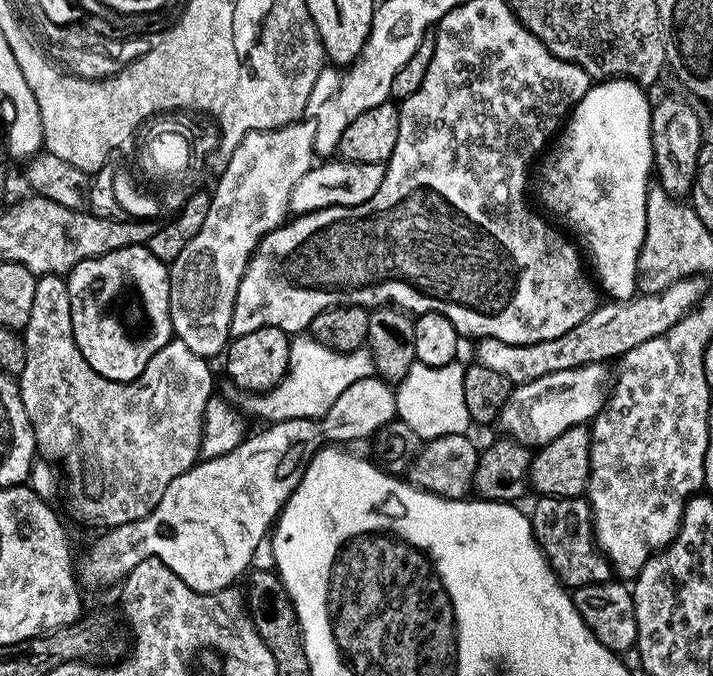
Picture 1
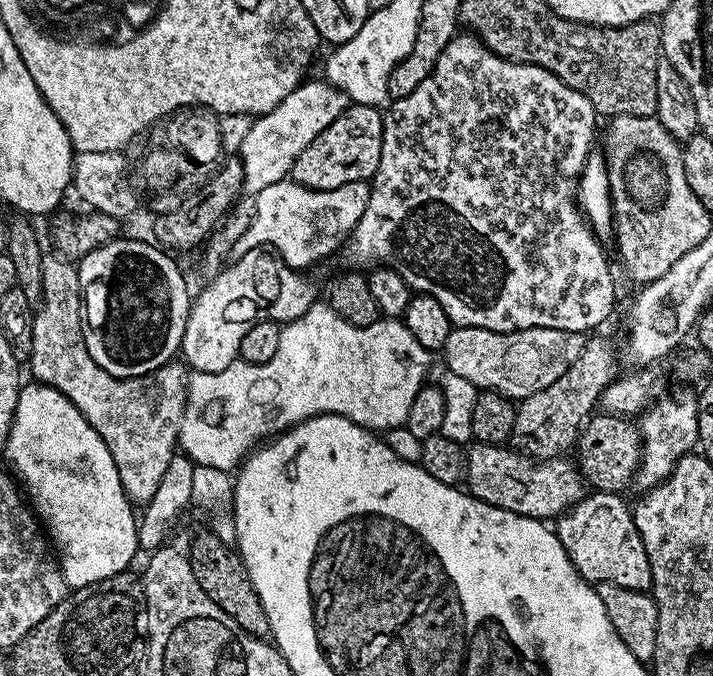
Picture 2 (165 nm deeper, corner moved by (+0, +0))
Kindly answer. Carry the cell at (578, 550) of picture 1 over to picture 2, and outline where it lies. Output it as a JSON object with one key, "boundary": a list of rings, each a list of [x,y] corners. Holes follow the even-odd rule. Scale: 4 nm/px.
{"boundary":[[[589,491],[572,508],[567,508],[561,516],[555,517],[554,531],[562,542],[570,562],[578,570],[583,580],[595,586],[606,582],[614,582],[618,586],[626,586],[630,590],[651,593],[652,575],[650,574],[650,558],[646,554],[646,546],[642,546],[642,538],[638,534],[638,526],[632,517],[633,509],[628,508],[625,497],[619,492]]]}

